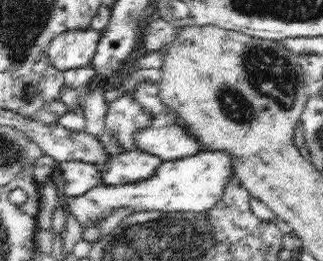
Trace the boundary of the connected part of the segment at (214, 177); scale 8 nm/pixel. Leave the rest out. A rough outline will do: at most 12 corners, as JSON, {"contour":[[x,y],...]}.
{"contour":[[228,151],[162,162],[147,180],[67,200],[82,228],[116,207],[211,210],[233,177]]}

